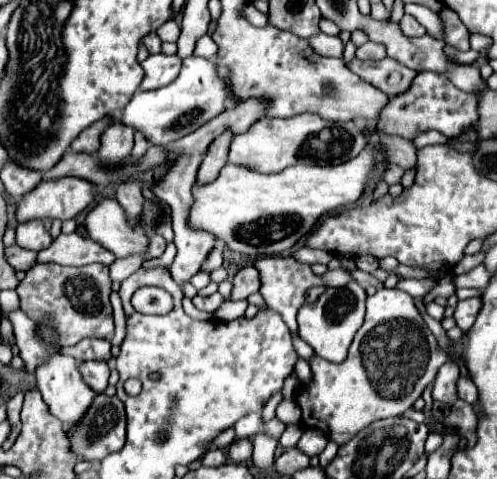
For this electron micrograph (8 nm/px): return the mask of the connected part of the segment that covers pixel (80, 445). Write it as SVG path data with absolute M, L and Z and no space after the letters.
M99 394L95 396L89 412L85 414L85 418L73 428L73 434L67 434L71 444L73 444L73 450L83 458L83 460L91 460L91 462L99 462L103 460L107 454L111 452L117 452L123 448L125 444L125 432L127 428L127 418L125 418L125 408L123 408L123 402L117 398L117 396L105 396L105 394Z

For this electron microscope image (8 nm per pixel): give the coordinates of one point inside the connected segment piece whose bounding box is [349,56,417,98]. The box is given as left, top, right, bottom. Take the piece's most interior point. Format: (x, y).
(388, 75)

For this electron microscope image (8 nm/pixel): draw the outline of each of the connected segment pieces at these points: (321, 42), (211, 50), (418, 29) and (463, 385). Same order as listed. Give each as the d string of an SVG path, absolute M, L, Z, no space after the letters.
M323 32L315 34L311 40L313 50L317 50L317 54L321 56L333 56L333 58L343 58L343 42L339 36L327 36Z
M206 34L196 43L193 54L195 56L203 56L203 58L207 59L213 58L217 54L217 44Z
M405 14L400 21L400 27L405 34L405 36L409 36L409 38L413 37L421 37L427 34L427 30L425 30L425 26L421 26L413 16L409 16L409 14Z
M459 376L459 380L457 380L457 396L461 400L471 402L471 404L477 400L477 388L467 376Z

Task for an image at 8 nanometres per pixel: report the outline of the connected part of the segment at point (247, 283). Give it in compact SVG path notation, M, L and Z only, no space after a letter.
M245 266L233 276L231 300L245 300L249 294L257 292L259 286L261 286L261 282L259 282L257 270L253 266Z

